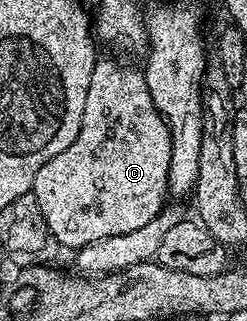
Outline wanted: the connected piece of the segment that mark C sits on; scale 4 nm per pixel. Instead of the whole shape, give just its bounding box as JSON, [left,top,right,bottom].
[33,58,172,249]

